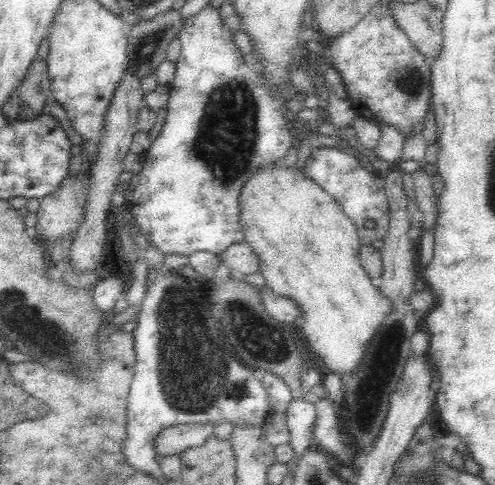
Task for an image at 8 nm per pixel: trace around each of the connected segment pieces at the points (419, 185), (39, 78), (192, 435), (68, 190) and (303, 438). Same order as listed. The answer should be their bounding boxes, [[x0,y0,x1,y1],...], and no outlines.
[[413,168,438,230],[15,55,52,116],[154,424,217,456],[37,174,86,241],[287,398,316,468]]

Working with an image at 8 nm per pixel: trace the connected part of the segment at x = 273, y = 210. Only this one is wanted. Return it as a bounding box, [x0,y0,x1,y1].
[238,160,393,378]

